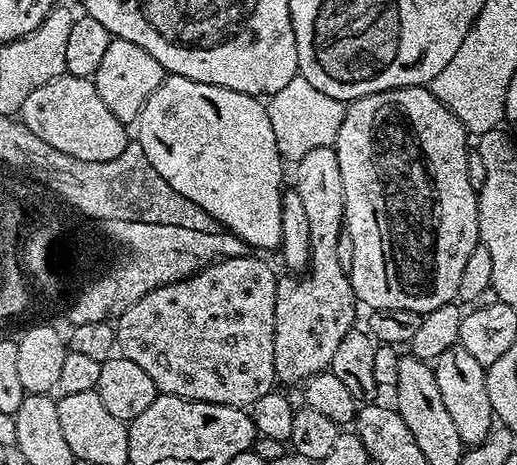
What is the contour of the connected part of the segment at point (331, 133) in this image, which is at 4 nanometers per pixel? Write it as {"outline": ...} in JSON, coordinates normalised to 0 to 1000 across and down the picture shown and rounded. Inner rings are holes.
{"outline":[[[576,166],[555,174],[555,183],[530,200],[516,222],[532,273],[532,312],[545,344],[573,346],[602,320],[644,316],[652,303],[656,269],[663,269],[667,234],[669,224],[662,215],[632,209],[632,200],[617,200],[617,191],[609,191],[609,183],[590,170]]]}

